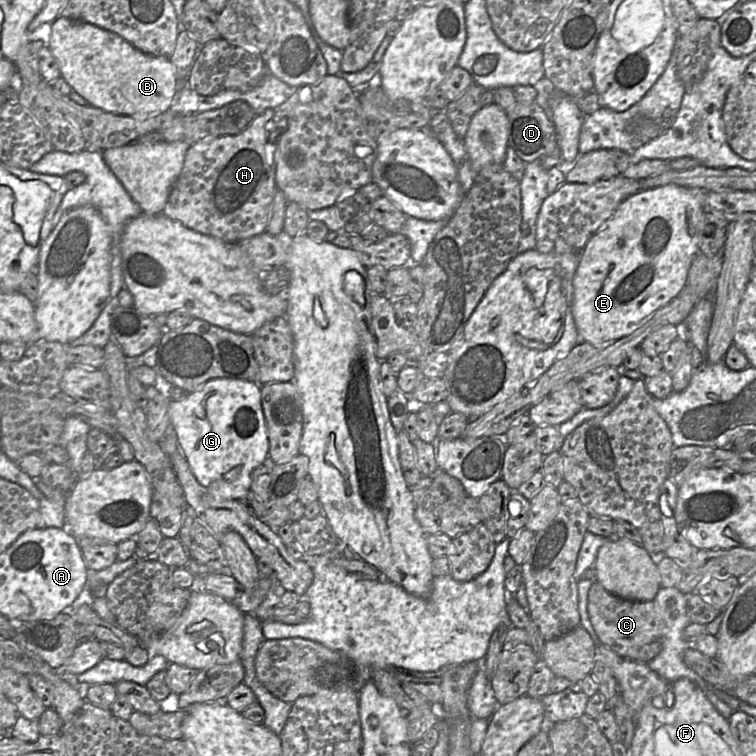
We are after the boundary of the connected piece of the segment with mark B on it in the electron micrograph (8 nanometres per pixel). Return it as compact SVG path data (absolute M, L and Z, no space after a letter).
M58 16L51 27L48 48L57 61L61 77L91 106L126 116L153 116L167 112L180 90L175 66L169 58L155 57L136 49L121 36L96 25Z

